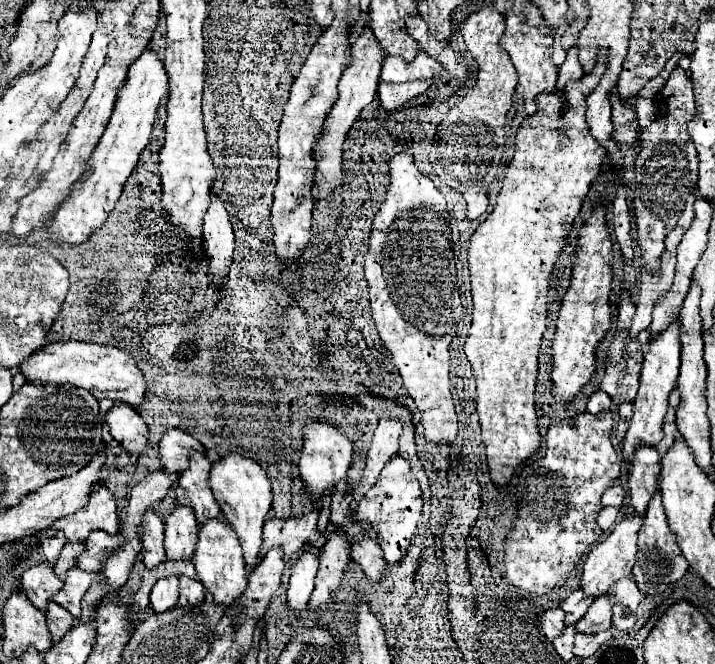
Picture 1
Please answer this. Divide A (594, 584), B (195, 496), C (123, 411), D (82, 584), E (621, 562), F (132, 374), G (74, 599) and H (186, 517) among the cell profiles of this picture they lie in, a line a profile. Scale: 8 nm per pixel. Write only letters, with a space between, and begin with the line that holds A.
A E
B
C
D G
F
H

